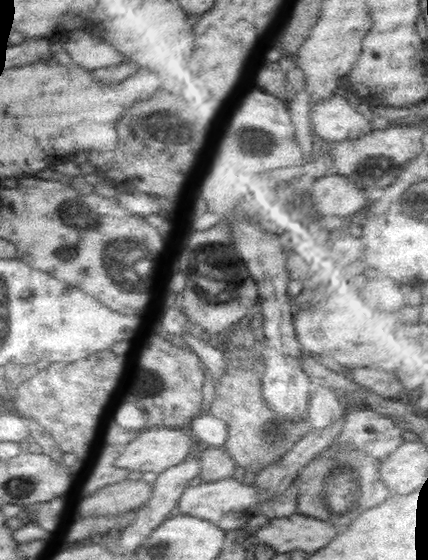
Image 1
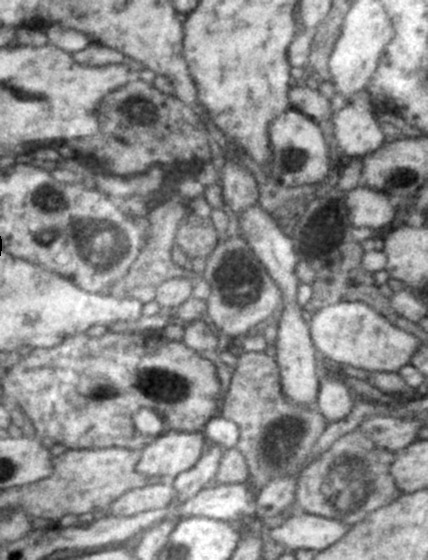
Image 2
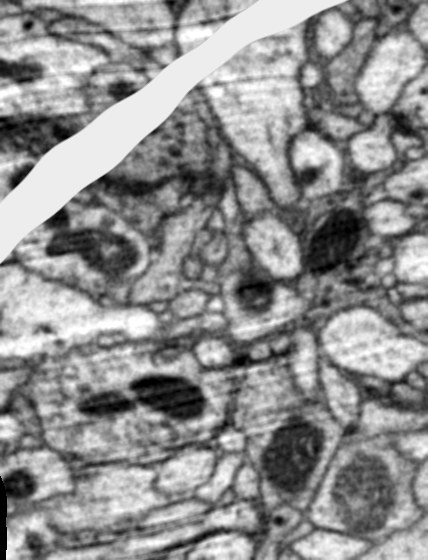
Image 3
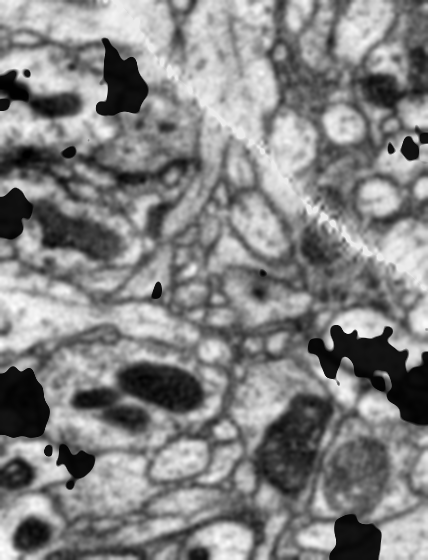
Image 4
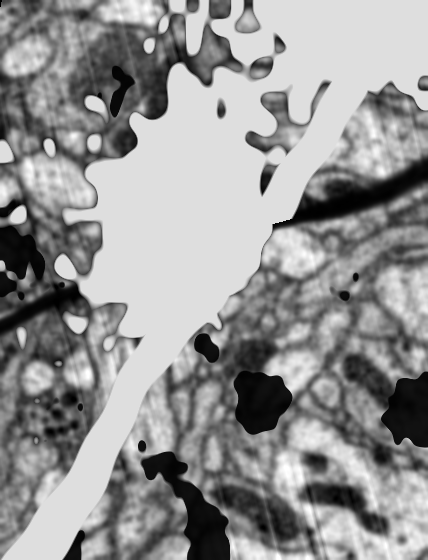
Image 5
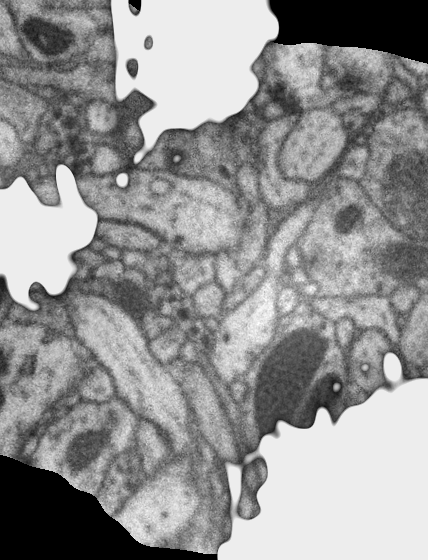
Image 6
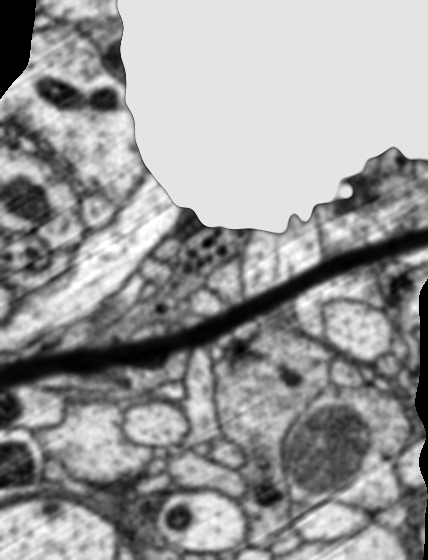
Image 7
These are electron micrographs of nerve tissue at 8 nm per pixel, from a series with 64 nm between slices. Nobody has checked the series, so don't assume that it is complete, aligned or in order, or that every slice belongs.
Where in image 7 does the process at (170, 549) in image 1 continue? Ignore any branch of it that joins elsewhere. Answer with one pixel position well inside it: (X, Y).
(211, 521)

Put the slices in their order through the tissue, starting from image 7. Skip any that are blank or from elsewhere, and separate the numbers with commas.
7, 6, 5, 4, 3, 2, 1

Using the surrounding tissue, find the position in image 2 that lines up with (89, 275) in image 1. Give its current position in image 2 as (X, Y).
(66, 261)

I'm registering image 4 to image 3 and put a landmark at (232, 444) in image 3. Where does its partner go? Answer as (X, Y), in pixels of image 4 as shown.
(228, 437)

